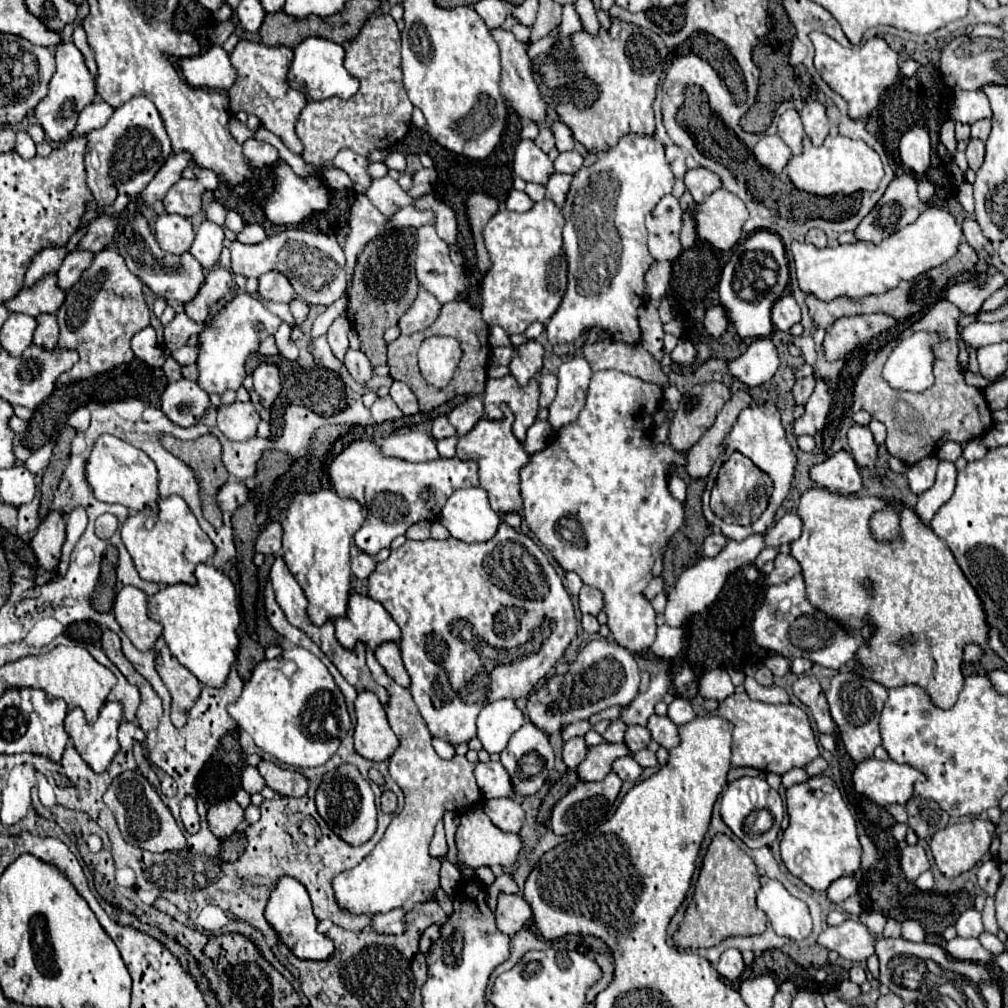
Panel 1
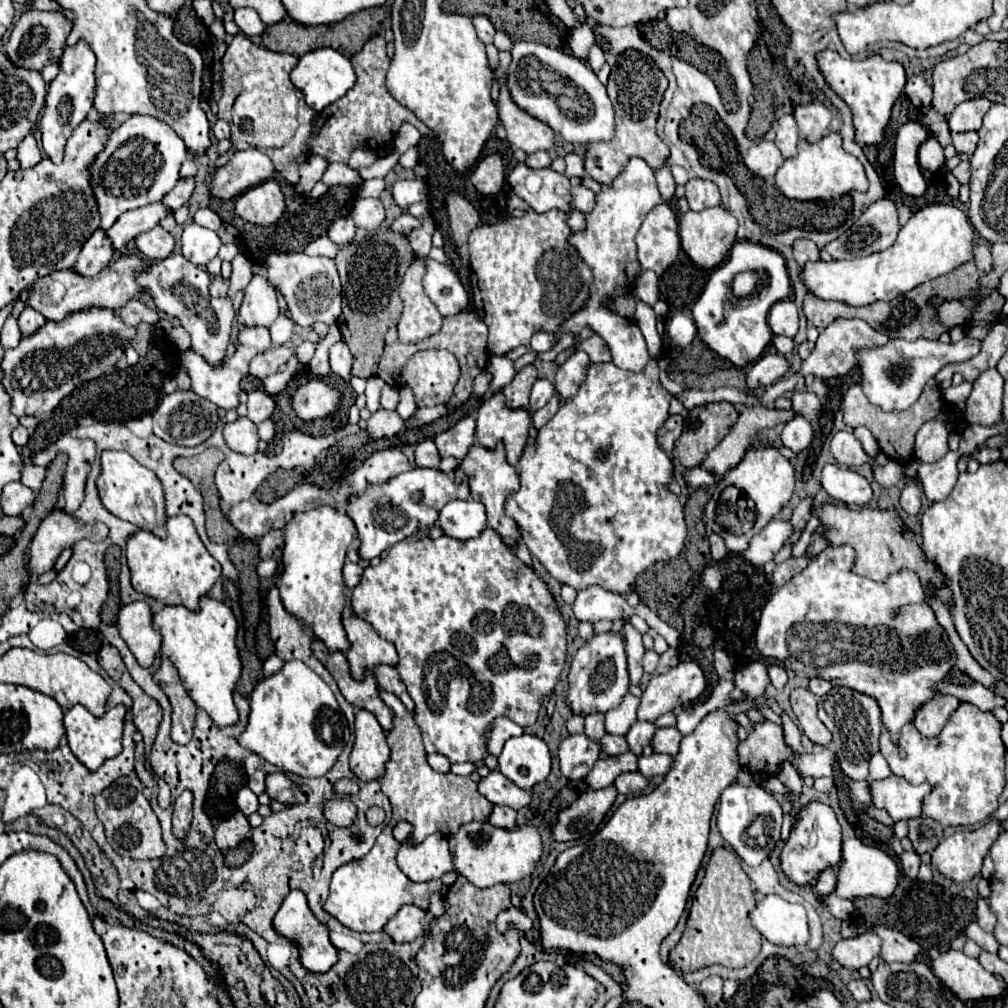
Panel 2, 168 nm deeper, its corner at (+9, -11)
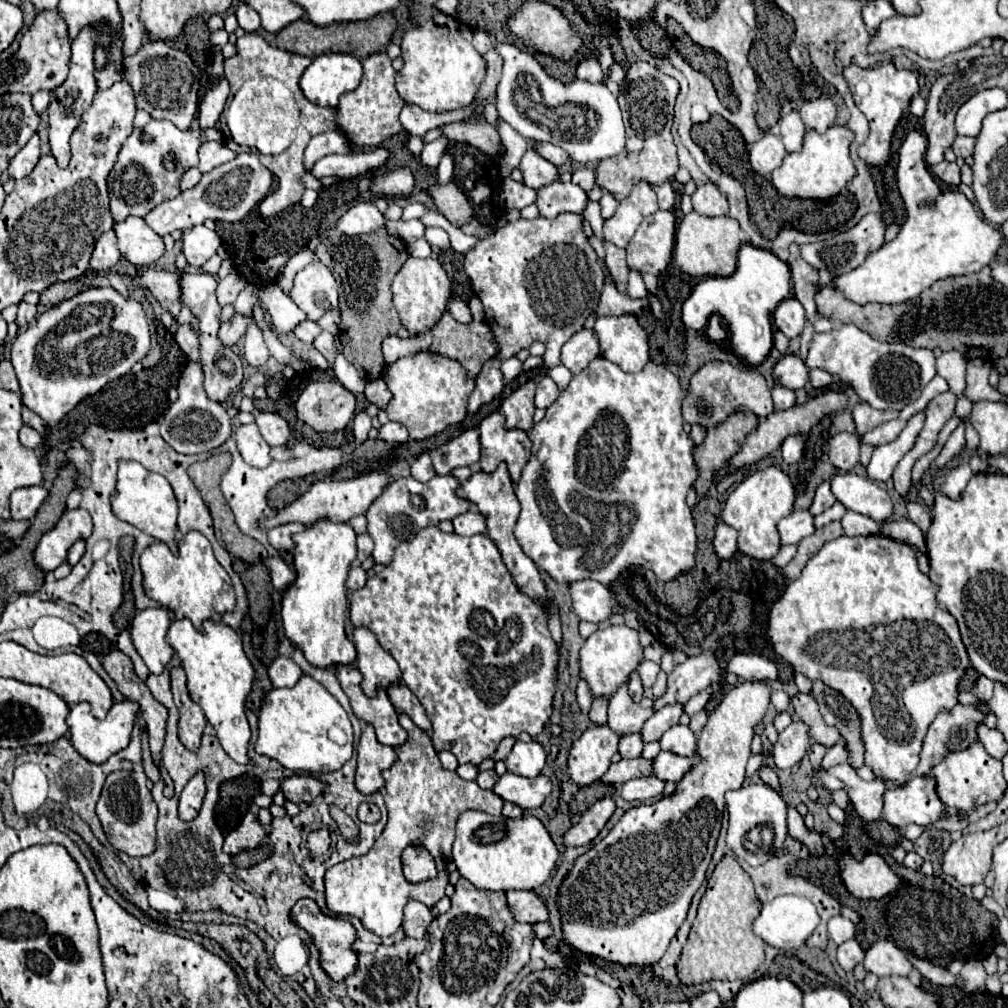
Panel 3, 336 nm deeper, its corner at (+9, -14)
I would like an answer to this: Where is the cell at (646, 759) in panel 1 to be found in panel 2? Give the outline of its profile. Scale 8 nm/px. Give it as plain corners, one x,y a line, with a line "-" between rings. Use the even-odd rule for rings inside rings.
653,753
649,757
641,755
637,771
647,779
651,779
655,775
665,775
667,769
671,767
671,761
673,761
673,757
669,757
669,755
659,755
659,753

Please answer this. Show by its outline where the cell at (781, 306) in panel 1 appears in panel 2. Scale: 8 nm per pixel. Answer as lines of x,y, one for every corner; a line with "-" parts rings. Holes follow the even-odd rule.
791,299
777,301
771,307
767,321
769,321
769,327
771,327
773,335
795,337
795,333
799,329
799,313
797,313
797,309
795,309

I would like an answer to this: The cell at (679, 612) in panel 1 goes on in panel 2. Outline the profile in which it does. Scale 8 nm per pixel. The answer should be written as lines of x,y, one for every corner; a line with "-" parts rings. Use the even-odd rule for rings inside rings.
773,519
759,535
755,535
751,539
749,549
745,549
741,553
743,559
749,565
755,565
755,567
765,565
785,545
785,541
791,535
791,531
793,531
793,527
789,525
789,521
783,521
783,519
777,521
777,519

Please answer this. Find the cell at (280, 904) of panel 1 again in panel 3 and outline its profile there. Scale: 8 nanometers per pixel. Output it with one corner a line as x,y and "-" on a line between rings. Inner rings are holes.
303,898
303,900
299,900
293,906
291,918
313,936
313,942
315,942
315,946
321,952
321,966
325,968
325,972
335,982
343,982
347,976
351,976
351,972
355,972
355,964
359,964
357,952
353,948
357,932
355,932
355,928
353,928
351,922
347,922
341,916
327,916
327,914
323,914
321,908
313,900
309,900
309,898

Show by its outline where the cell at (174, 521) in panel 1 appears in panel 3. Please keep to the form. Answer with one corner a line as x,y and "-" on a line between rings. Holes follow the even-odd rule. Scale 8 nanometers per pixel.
187,532
179,544
179,554
173,556
167,544
153,542
141,554
143,588
149,598
169,608
177,620
187,618
199,628
203,620
235,610
235,590
229,574
215,560
209,540
201,532

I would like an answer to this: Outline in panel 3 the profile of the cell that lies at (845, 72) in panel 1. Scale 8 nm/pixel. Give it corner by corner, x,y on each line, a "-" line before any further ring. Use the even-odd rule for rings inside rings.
885,62
875,68
859,68
859,66
849,66
845,68
845,80
849,84
849,90
855,98
857,108
867,116
871,124
871,134
867,142
857,150
859,158
865,160
869,166
885,166
891,150
891,138
893,132
903,118
903,110
909,106
911,98
919,92
919,84
913,72
909,70
897,70
891,62

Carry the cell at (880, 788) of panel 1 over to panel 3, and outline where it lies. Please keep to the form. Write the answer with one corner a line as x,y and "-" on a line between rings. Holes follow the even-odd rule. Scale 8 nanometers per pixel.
915,776
903,788
885,792
883,818
895,828
909,824
925,828
945,816
955,816
955,810
939,800
933,776

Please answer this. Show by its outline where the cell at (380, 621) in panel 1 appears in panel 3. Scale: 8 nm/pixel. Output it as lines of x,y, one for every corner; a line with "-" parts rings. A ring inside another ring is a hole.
355,628
353,644
357,648
357,664
363,674
361,688
367,696
377,696
377,690
387,690
391,684
401,682
397,662
381,648
377,636
367,628

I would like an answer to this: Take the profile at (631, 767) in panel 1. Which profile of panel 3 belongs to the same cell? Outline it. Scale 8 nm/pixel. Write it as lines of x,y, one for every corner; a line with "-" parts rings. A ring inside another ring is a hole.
647,776
647,778
635,778
623,784
623,788
617,788
617,794
623,800
631,800
631,802
645,802
649,798
661,796
665,788
665,782
655,778
655,776

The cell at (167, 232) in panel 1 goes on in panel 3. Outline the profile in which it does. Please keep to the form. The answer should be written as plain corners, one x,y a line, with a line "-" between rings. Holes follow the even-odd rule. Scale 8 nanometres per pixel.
127,216
127,220
115,222
113,230
117,234
121,256
135,266
151,266
165,252
163,238
139,216

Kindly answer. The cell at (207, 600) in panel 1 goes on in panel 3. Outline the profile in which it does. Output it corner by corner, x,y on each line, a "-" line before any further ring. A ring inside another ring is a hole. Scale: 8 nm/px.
173,620
167,632
167,642
175,648
175,654
181,658
181,666
187,674
187,690
205,712
207,722
215,728
217,738
223,750
239,764
251,764
247,756
247,744
251,740
251,728
245,716
245,700
251,692
255,670
247,660
241,636
215,620
205,622
205,632
195,630
189,620

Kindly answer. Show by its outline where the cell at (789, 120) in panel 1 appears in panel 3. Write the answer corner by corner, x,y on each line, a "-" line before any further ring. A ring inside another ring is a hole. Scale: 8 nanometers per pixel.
791,110
789,114
785,114
779,120
779,128
781,128
781,138
783,138
783,144
785,144
785,150
797,152
801,148
803,136
805,136
805,126
803,126
799,112

